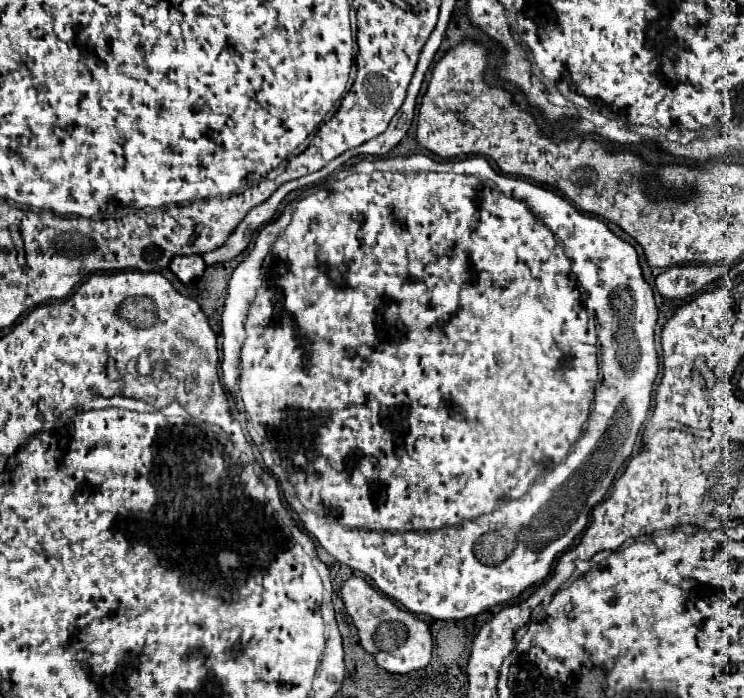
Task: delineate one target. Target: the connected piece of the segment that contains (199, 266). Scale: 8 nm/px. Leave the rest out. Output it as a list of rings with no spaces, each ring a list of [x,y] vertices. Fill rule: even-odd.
[[[189,254],[189,256],[175,256],[169,264],[169,268],[173,270],[173,274],[183,282],[183,284],[191,284],[195,280],[201,278],[203,270],[205,270],[205,262],[199,254]]]

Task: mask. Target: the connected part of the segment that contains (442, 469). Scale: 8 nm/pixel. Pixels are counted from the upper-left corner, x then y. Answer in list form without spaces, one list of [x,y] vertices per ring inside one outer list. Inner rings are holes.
[[[425,154],[397,156],[397,158],[373,158],[373,160],[367,160],[367,158],[365,158],[365,160],[359,160],[355,166],[351,166],[349,172],[360,174],[338,174],[337,176],[331,176],[331,178],[327,178],[327,186],[321,188],[319,192],[315,192],[315,194],[311,194],[311,196],[307,196],[307,198],[303,198],[303,200],[297,198],[288,203],[287,206],[285,206],[285,210],[283,210],[283,214],[281,214],[273,224],[265,224],[265,226],[259,230],[253,248],[249,250],[249,254],[247,254],[247,256],[237,264],[237,268],[233,270],[233,276],[231,276],[231,280],[229,280],[229,294],[227,294],[227,300],[225,300],[223,320],[221,320],[221,326],[223,326],[223,362],[219,361],[219,366],[217,367],[219,382],[221,382],[221,386],[223,386],[224,383],[225,388],[223,386],[223,390],[226,389],[232,396],[232,398],[228,398],[227,396],[229,410],[231,410],[232,416],[241,424],[244,435],[252,445],[253,458],[255,458],[255,461],[273,460],[273,458],[268,459],[268,456],[262,456],[264,452],[267,451],[265,441],[269,440],[271,446],[273,446],[273,450],[275,450],[275,452],[279,454],[279,458],[281,458],[281,466],[287,470],[289,482],[293,484],[299,502],[307,508],[307,510],[298,511],[297,513],[299,519],[303,520],[303,528],[305,528],[309,534],[313,534],[313,536],[319,540],[319,544],[321,544],[333,558],[337,558],[339,562],[347,564],[347,566],[353,568],[353,570],[363,572],[367,578],[371,578],[371,580],[375,582],[375,586],[377,586],[379,590],[383,590],[385,594],[389,594],[391,598],[395,598],[395,600],[401,602],[407,610],[411,610],[411,612],[415,612],[415,614],[427,614],[427,616],[437,618],[437,620],[459,620],[459,618],[477,616],[477,614],[481,614],[481,612],[489,612],[491,608],[495,608],[495,606],[499,606],[499,604],[505,606],[505,604],[517,600],[527,588],[531,588],[531,586],[535,586],[535,584],[541,584],[541,582],[547,578],[547,574],[551,572],[555,560],[557,560],[565,550],[569,550],[569,546],[573,544],[573,540],[586,528],[589,515],[595,505],[601,502],[601,500],[605,498],[605,494],[609,492],[609,486],[613,484],[615,474],[617,474],[615,468],[621,468],[623,462],[631,456],[633,446],[635,446],[635,440],[637,440],[637,434],[639,434],[639,428],[641,428],[641,424],[645,422],[647,412],[649,412],[651,390],[653,390],[653,382],[655,382],[657,370],[659,370],[657,350],[655,350],[655,340],[653,340],[653,336],[655,336],[655,324],[657,324],[657,304],[655,304],[653,288],[651,288],[651,286],[647,284],[647,280],[643,278],[641,264],[639,264],[639,256],[637,256],[635,248],[633,248],[631,244],[627,244],[625,240],[621,240],[619,236],[615,236],[599,218],[581,214],[571,202],[567,202],[559,192],[555,192],[555,190],[551,190],[551,188],[545,188],[545,186],[527,182],[527,180],[521,180],[521,178],[497,174],[485,158],[467,158],[467,160],[457,160],[457,162],[455,162],[455,160],[435,160],[435,158],[429,158],[429,156],[425,156]],[[461,174],[477,174],[477,178],[491,180],[499,190],[491,190],[489,186],[481,184],[475,176],[461,176]],[[555,238],[561,240],[561,244],[563,244],[567,256],[563,254],[561,244],[559,244]],[[349,460],[353,460],[353,466],[351,466],[351,468],[347,466]],[[501,498],[517,498],[517,500],[509,500],[509,502],[505,502],[505,504],[499,506],[497,510],[493,510],[495,504],[497,504]]]

